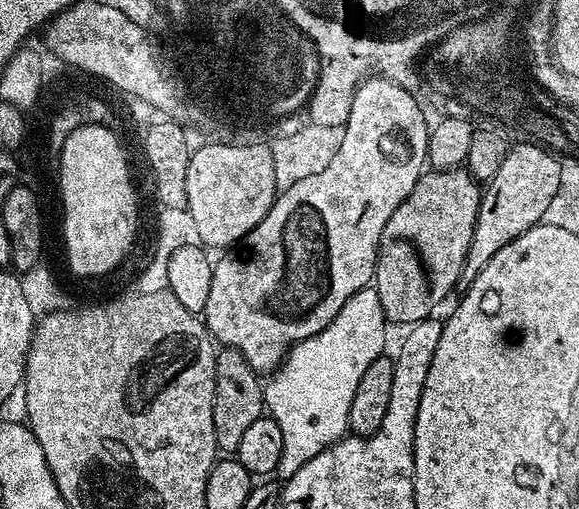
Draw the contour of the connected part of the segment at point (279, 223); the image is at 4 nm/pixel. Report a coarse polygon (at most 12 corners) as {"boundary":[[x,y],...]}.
{"boundary":[[358,87],[323,172],[217,258],[203,321],[258,372],[373,282],[430,123]]}

